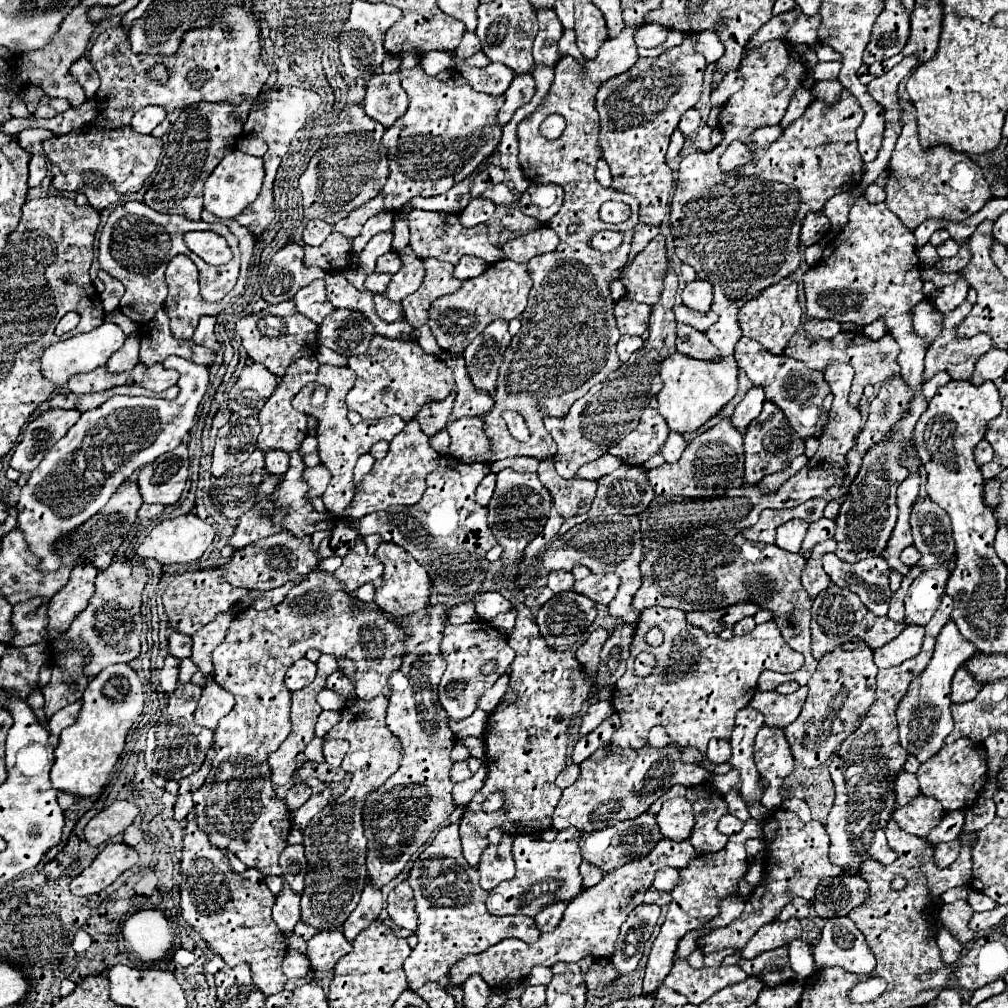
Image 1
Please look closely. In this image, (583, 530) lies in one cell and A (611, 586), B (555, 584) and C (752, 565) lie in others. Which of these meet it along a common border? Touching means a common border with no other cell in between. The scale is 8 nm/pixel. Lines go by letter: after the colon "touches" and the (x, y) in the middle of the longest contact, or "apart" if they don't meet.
A: touches (616, 575)
B: touches (559, 569)
C: touches (640, 584)

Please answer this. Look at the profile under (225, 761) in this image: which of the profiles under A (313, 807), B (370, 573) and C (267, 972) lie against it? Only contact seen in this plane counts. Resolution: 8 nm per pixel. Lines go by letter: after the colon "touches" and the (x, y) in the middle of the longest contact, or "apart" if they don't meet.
A: touches (291, 820)
B: touches (342, 584)
C: touches (208, 835)

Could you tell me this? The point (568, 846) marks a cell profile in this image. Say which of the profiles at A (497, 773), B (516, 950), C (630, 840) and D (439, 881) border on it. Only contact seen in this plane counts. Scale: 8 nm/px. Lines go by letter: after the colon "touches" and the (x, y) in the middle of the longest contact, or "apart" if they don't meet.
A: touches (526, 833)
B: touches (576, 896)
C: touches (579, 846)
D: touches (503, 915)

